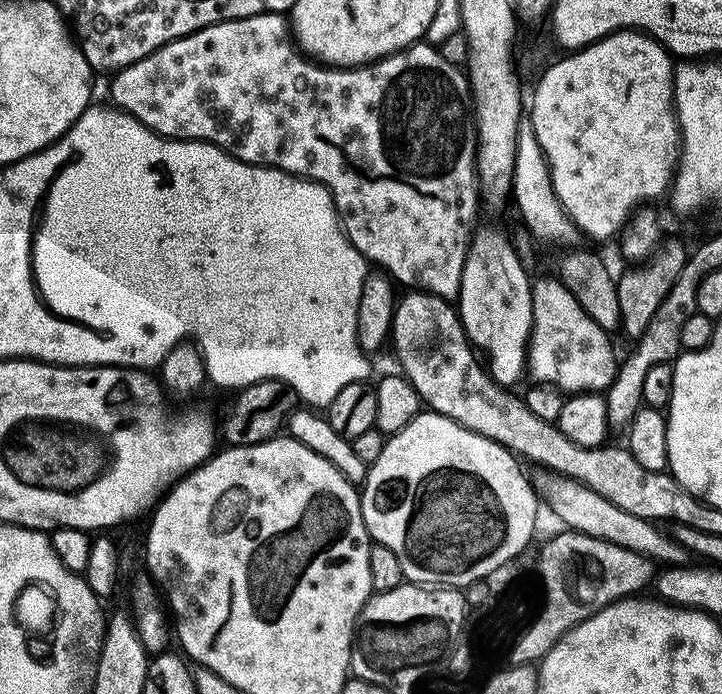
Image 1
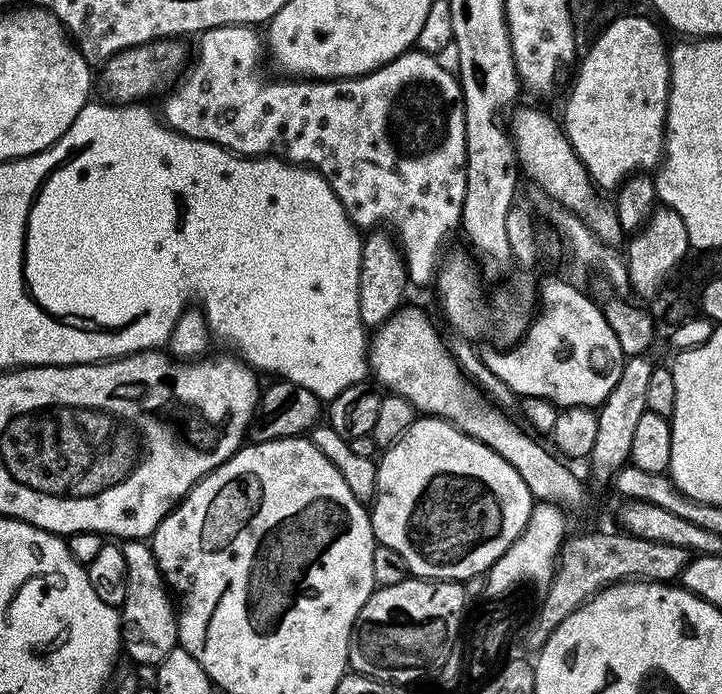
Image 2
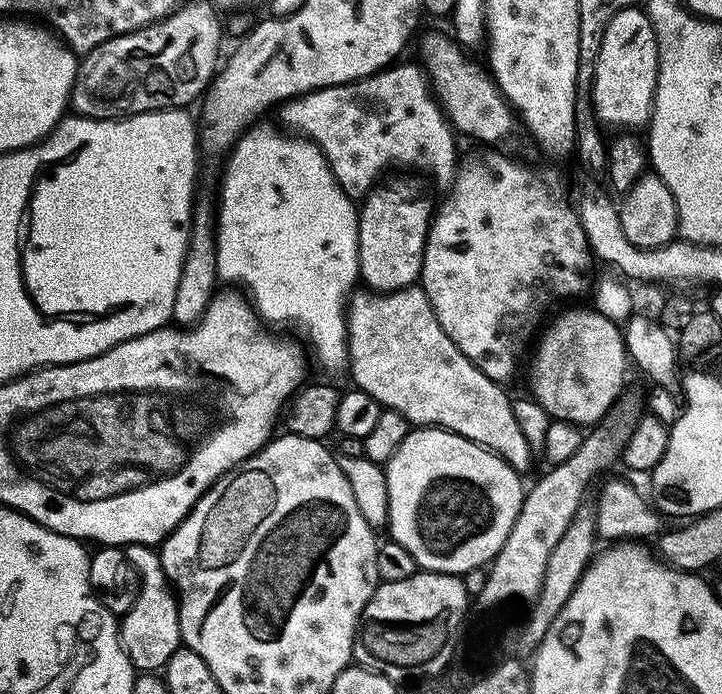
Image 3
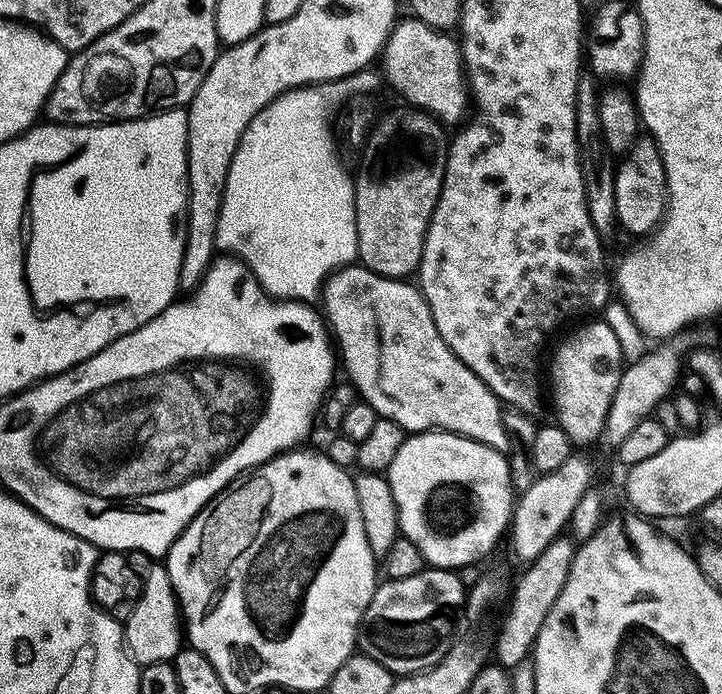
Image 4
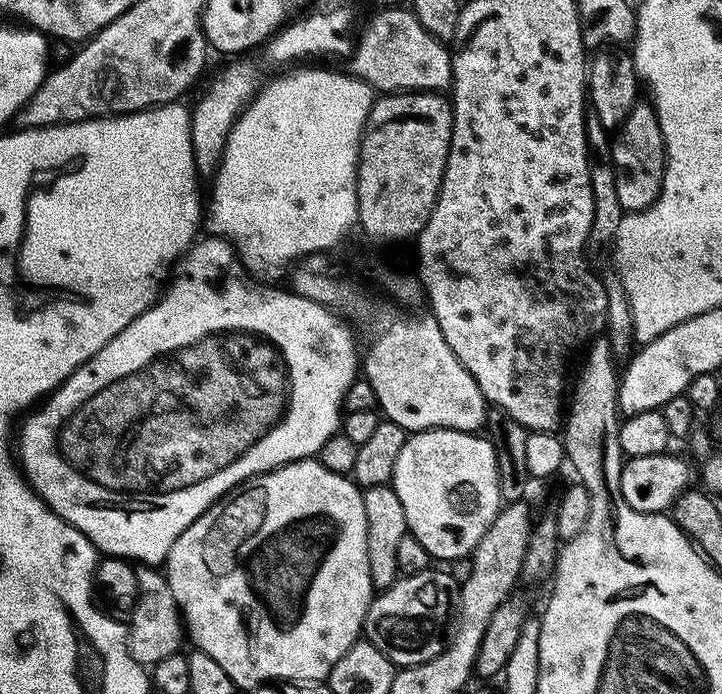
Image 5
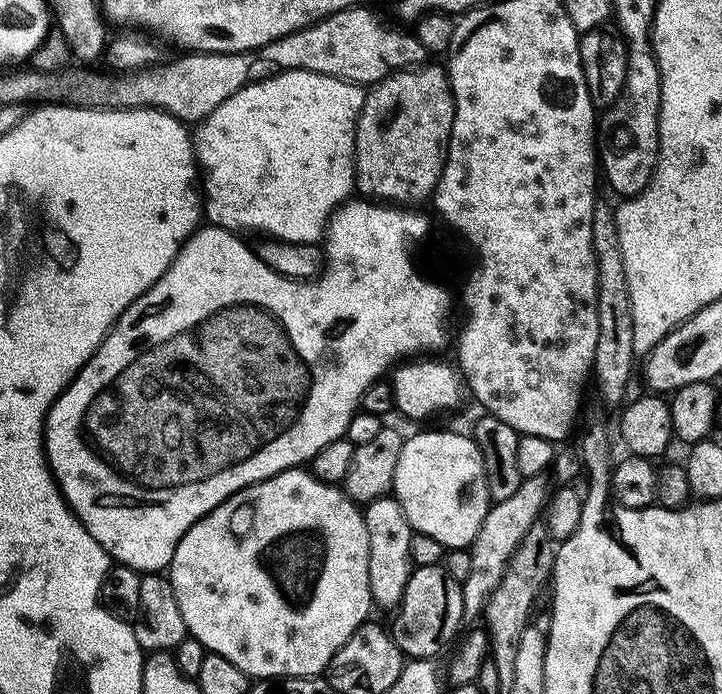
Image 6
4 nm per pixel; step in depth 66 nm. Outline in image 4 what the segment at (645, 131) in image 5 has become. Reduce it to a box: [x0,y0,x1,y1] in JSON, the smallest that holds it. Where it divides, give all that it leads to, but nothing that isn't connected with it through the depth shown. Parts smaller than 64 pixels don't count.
[615,136,669,238]

